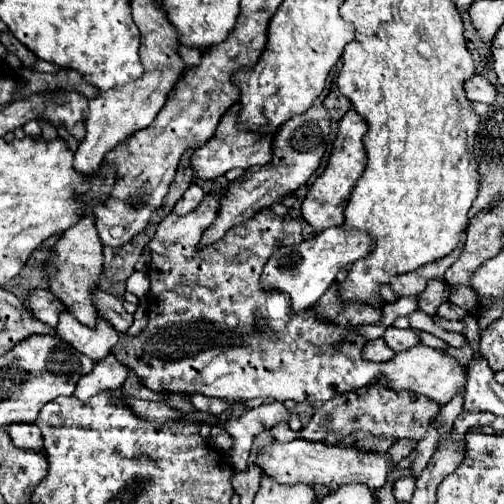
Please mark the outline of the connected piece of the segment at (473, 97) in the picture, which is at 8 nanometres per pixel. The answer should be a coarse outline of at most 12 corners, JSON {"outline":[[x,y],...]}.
{"outline":[[471,76],[465,92],[471,102],[497,102],[497,88],[485,76]]}

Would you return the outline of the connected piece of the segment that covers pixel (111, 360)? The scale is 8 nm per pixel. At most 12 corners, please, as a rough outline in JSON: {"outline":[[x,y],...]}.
{"outline":[[112,353],[95,362],[75,388],[89,400],[105,390],[119,390],[127,368]]}

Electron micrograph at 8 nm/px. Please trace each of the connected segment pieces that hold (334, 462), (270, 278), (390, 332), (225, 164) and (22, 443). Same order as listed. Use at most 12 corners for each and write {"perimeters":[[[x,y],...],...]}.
{"perimeters":[[[273,442],[257,466],[277,484],[379,490],[387,454]],[[327,228],[281,246],[263,290],[311,308],[341,268],[369,254],[369,236]],[[411,328],[385,330],[383,340],[395,352],[419,344]],[[239,104],[193,152],[191,170],[215,180],[271,160],[271,136],[239,130]],[[9,424],[5,432],[17,448],[41,450],[41,432],[35,424]]]}

